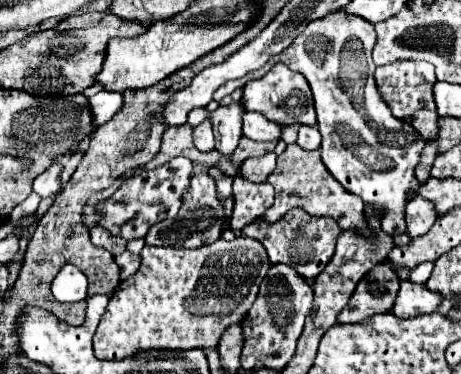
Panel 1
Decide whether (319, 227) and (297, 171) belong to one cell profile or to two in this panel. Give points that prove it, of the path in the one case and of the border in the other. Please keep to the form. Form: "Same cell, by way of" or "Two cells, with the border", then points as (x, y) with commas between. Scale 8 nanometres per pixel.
Two cells, with the border (275, 223), (281, 221), (286, 216), (286, 213), (289, 213), (292, 209), (300, 208), (312, 217), (331, 217), (335, 219), (341, 230)

